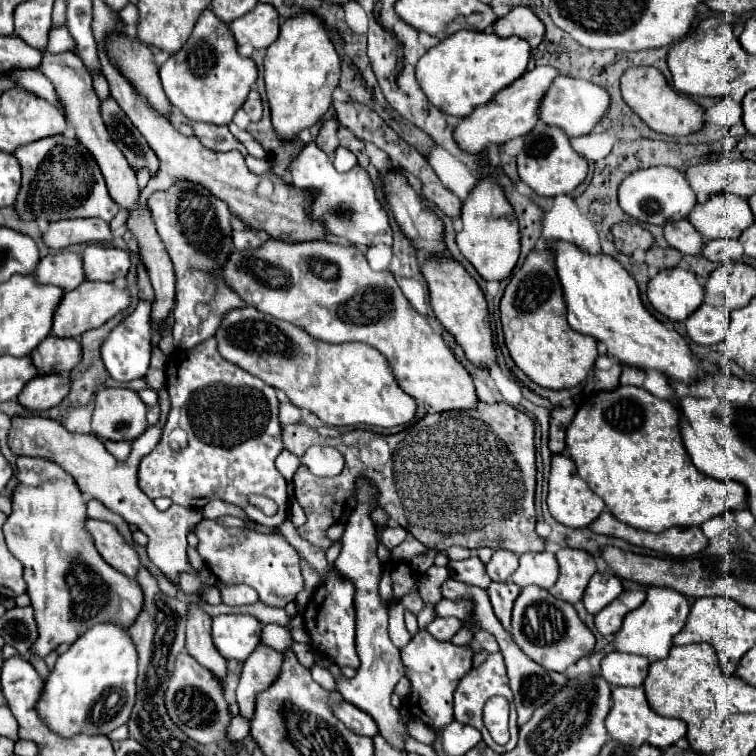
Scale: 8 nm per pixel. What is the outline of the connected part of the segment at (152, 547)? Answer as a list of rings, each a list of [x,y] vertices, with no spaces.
[[[162,388],[158,392],[158,404],[162,408],[162,416],[160,416],[158,424],[148,426],[144,430],[144,434],[140,434],[140,438],[136,438],[136,442],[132,442],[132,454],[128,456],[126,462],[114,460],[114,456],[104,450],[102,440],[96,438],[94,434],[68,432],[56,420],[48,420],[48,418],[40,418],[40,416],[12,418],[8,444],[16,456],[40,456],[40,458],[48,458],[50,462],[56,462],[76,480],[85,503],[91,499],[100,500],[108,510],[120,514],[128,524],[136,524],[148,536],[148,544],[146,544],[148,558],[172,582],[176,582],[180,572],[192,572],[188,558],[186,558],[186,548],[188,548],[186,536],[188,536],[190,528],[196,522],[200,522],[204,516],[202,516],[200,508],[184,508],[184,506],[176,506],[176,504],[172,504],[166,512],[160,512],[160,510],[156,510],[152,500],[146,494],[142,494],[138,488],[138,482],[136,482],[138,464],[160,442],[162,428],[164,428],[168,412],[170,412],[170,398],[168,398],[166,388]]]

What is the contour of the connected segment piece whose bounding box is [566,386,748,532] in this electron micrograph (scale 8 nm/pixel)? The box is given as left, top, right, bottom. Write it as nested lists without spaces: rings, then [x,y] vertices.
[[[618,386],[590,396],[578,408],[566,430],[566,448],[570,458],[576,462],[580,478],[584,478],[584,482],[602,496],[614,518],[638,530],[662,532],[672,526],[702,526],[706,520],[722,516],[726,510],[748,510],[748,494],[740,482],[710,478],[696,470],[680,436],[680,414],[676,406],[652,396],[644,388]]]

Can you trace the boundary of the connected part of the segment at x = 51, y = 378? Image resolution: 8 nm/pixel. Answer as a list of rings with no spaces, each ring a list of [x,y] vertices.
[[[62,374],[36,376],[36,378],[32,378],[32,382],[28,382],[28,386],[24,386],[18,402],[32,412],[54,408],[68,394],[68,390],[70,390],[68,384],[70,384],[68,376],[62,376]]]

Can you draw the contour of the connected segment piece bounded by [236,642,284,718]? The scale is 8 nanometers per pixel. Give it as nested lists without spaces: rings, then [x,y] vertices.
[[[260,642],[250,658],[244,662],[244,670],[240,676],[240,684],[236,690],[236,700],[240,706],[240,714],[250,718],[256,706],[256,694],[268,688],[274,678],[280,676],[280,666],[284,662],[284,654]]]

